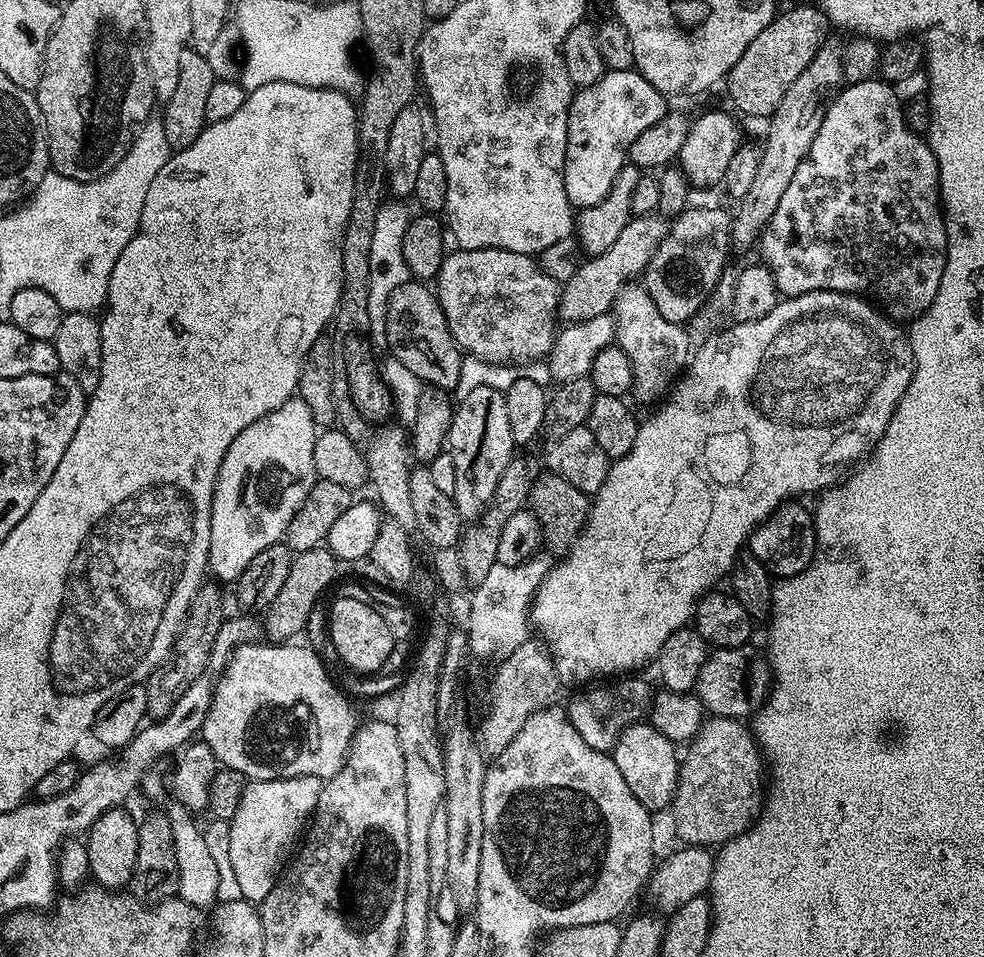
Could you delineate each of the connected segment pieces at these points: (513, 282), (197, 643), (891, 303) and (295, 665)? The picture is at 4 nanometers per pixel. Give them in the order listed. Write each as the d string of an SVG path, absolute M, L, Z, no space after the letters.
M457 247L455 251L449 251L445 255L434 281L434 291L436 301L446 314L450 334L456 340L461 353L474 360L483 360L486 364L521 366L520 364L526 363L527 360L543 361L558 333L556 316L558 320L562 295L561 281L546 274L535 255L527 256L514 250L497 248L470 250Z
M216 582L208 583L201 583L199 590L194 594L184 619L184 625L176 635L170 659L163 666L157 668L144 684L149 717L159 718L170 714L170 710L174 710L174 704L178 702L178 698L182 698L182 694L186 694L186 690L190 690L190 686L195 680L209 671L208 663L212 647L218 638L220 629L224 627L226 613L224 613L224 596L220 593L221 585Z
M880 78L859 81L841 87L834 99L829 103L822 126L814 138L814 146L806 154L806 158L794 173L794 182L782 194L782 202L778 202L778 210L769 218L767 226L758 236L758 245L763 263L774 274L776 288L781 297L801 296L807 292L851 292L853 296L871 298L882 309L884 315L892 317L897 322L911 322L928 309L928 304L934 302L938 294L938 286L942 282L942 270L946 266L948 243L946 242L946 226L940 203L940 171L934 158L932 148L923 135L915 136L910 125L904 121L904 112L900 109L900 100L895 96L893 85Z
M241 642L236 645L231 656L228 657L228 665L224 671L219 673L212 690L212 701L210 710L204 719L202 729L203 743L208 745L212 753L216 755L217 761L223 767L230 770L238 770L249 781L254 780L282 780L285 776L316 776L321 782L328 780L338 770L342 770L344 759L348 757L348 748L352 744L352 735L355 734L358 727L356 720L356 708L350 699L349 693L339 688L332 681L332 676L327 672L329 670L323 660L311 647L305 646L300 642L267 642L268 644L247 644Z

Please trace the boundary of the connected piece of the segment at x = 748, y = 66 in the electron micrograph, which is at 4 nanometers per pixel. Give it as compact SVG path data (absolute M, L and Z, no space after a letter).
M800 4L797 8L788 8L783 12L784 9L772 17L766 30L762 30L762 34L758 34L758 38L746 46L742 58L738 58L738 62L734 62L728 71L728 96L732 99L731 107L737 113L745 112L748 116L761 118L771 116L778 102L782 102L786 90L790 90L798 74L802 74L802 70L810 64L825 39L826 17L819 7Z

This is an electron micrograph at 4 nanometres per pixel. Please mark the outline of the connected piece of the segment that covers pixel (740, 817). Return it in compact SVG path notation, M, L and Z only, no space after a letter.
M709 715L707 719L705 719L701 728L697 730L696 736L691 739L686 749L688 749L688 753L686 753L685 756L683 753L682 759L680 760L680 773L676 779L676 794L672 797L670 805L672 820L676 823L676 832L681 836L681 841L683 841L685 845L719 846L725 844L726 841L732 840L738 834L742 834L748 828L751 828L765 807L766 780L764 784L764 772L766 776L766 760L762 755L762 749L760 745L756 743L755 735L747 723L741 722L739 719L714 715Z

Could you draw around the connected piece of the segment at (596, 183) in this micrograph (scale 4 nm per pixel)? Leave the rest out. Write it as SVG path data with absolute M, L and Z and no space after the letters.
M632 68L605 71L594 86L586 86L573 95L564 159L564 185L572 205L580 210L597 206L610 194L634 138L664 117L664 100L665 93L659 92L641 72Z

